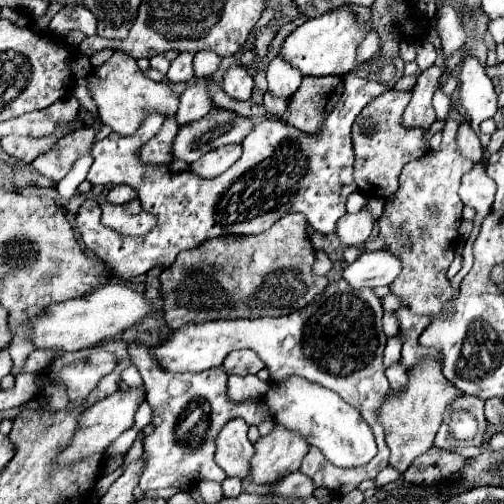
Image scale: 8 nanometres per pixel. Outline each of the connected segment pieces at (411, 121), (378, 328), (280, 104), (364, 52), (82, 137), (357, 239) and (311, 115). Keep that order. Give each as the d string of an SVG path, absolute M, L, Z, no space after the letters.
M431 66L419 76L415 88L411 90L411 102L403 112L403 126L427 130L437 120L431 100L439 86L441 74L443 74L443 68Z
M341 278L341 280L329 282L327 288L323 290L323 294L319 294L303 310L297 310L289 316L255 318L255 320L213 320L213 322L203 322L203 324L187 324L187 326L175 330L175 334L167 342L163 342L159 348L151 348L151 352L153 352L155 360L169 372L203 372L203 370L221 366L225 356L231 354L233 350L251 348L265 362L265 366L267 366L267 370L269 370L275 384L279 384L279 382L283 382L291 376L301 376L309 382L315 382L323 388L329 388L329 390L337 392L347 404L355 406L361 412L363 420L371 426L379 452L365 466L335 468L331 462L327 462L327 458L321 452L315 452L315 448L311 448L309 454L303 458L301 472L307 474L315 482L317 488L327 488L327 490L333 490L335 494L347 494L347 492L355 490L363 480L375 478L379 474L379 470L383 470L389 462L389 450L387 450L387 444L383 440L383 428L375 420L375 410L381 406L383 396L389 390L389 382L387 382L385 366L383 366L383 346L385 346L387 338L385 338L385 332L383 332L381 316L383 316L381 300L377 300L377 296L371 288L355 290Z
M265 94L265 100L263 100L265 108L269 112L273 112L275 116L281 116L287 108L287 98L271 98L271 94Z
M370 32L357 50L357 62L363 63L379 51L379 37L376 32Z
M85 126L75 132L69 132L55 144L53 150L49 150L47 154L41 154L33 162L33 168L39 174L49 176L57 184L71 170L75 160L91 150L95 138L97 138L97 130L93 126Z
M363 206L357 214L345 214L337 222L337 236L343 242L343 246L363 246L373 230L375 218L371 216L369 208Z
M305 76L303 78L303 84L301 88L291 96L289 100L289 118L287 122L291 126L295 126L297 130L301 132L307 132L307 134L315 134L319 130L319 126L323 124L325 116L331 112L333 104L339 100L343 92L343 80L339 76L323 76L323 78L311 78L311 76Z

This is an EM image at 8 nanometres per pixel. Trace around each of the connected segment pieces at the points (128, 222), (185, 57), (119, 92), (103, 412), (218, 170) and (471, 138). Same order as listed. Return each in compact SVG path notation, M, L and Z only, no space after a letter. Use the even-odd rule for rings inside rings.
M99 194L97 201L102 208L101 222L113 228L115 232L127 236L139 236L147 234L157 222L153 214L147 214L143 210L138 198L122 205L112 205L106 201L104 194ZM103 201L105 203L101 204Z
M189 52L179 54L177 60L171 62L171 68L169 68L169 72L165 76L173 84L187 84L191 78L195 78L195 72L193 72L193 54L189 54Z
M115 52L103 66L93 68L89 72L89 90L91 98L97 104L101 122L123 136L135 134L135 130L139 130L147 114L159 112L161 116L171 118L177 114L179 108L179 96L171 90L171 86L167 82L153 82L151 78L147 78L137 68L135 58L129 58L129 54L125 52Z
M129 388L125 392L117 390L115 394L111 394L111 396L103 398L103 400L99 400L97 404L93 404L87 410L87 414L81 416L79 428L77 428L79 432L75 434L71 446L65 452L61 452L61 456L57 458L57 462L61 466L67 466L67 464L77 462L77 460L81 460L85 456L91 456L91 454L97 454L97 452L105 450L113 440L117 440L125 430L129 430L133 426L135 412L137 412L139 404L143 402L143 398L145 398L145 388Z
M227 144L227 146L221 146L219 150L211 150L211 152L203 154L189 168L191 168L191 172L199 174L201 178L215 178L215 176L223 174L229 166L233 166L235 160L239 160L239 156L241 156L241 146Z
M465 120L461 126L459 126L459 132L457 132L457 150L467 156L469 160L473 162L481 162L481 142L479 142L479 136L473 132L473 128L469 126L469 122Z

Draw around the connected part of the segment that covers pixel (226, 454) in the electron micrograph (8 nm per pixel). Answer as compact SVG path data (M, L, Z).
M235 418L225 424L217 436L215 462L225 470L227 476L247 478L251 468L253 444L247 440L247 424Z

